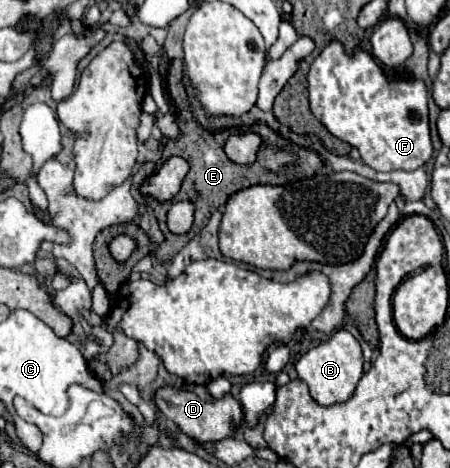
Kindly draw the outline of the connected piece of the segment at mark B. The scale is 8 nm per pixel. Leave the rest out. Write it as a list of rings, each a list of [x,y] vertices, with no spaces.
[[[338,329],[328,341],[318,343],[308,353],[304,353],[300,357],[300,361],[296,363],[296,371],[298,371],[298,377],[308,383],[310,395],[320,405],[342,403],[342,401],[352,397],[352,393],[354,393],[362,373],[364,373],[362,371],[362,349],[360,349],[360,343],[350,331]]]

